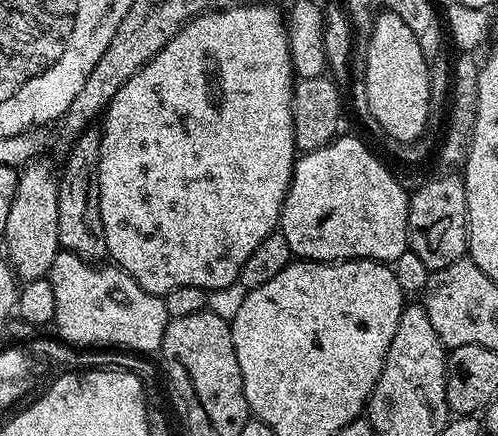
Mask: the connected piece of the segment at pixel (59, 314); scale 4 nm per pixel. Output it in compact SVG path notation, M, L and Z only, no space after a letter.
M60 251L50 266L47 279L54 286L54 329L61 341L80 350L90 348L110 348L108 350L127 350L129 353L159 353L163 342L163 332L169 322L169 314L163 299L138 286L130 274L121 268L93 266L89 261L78 258L73 252Z

